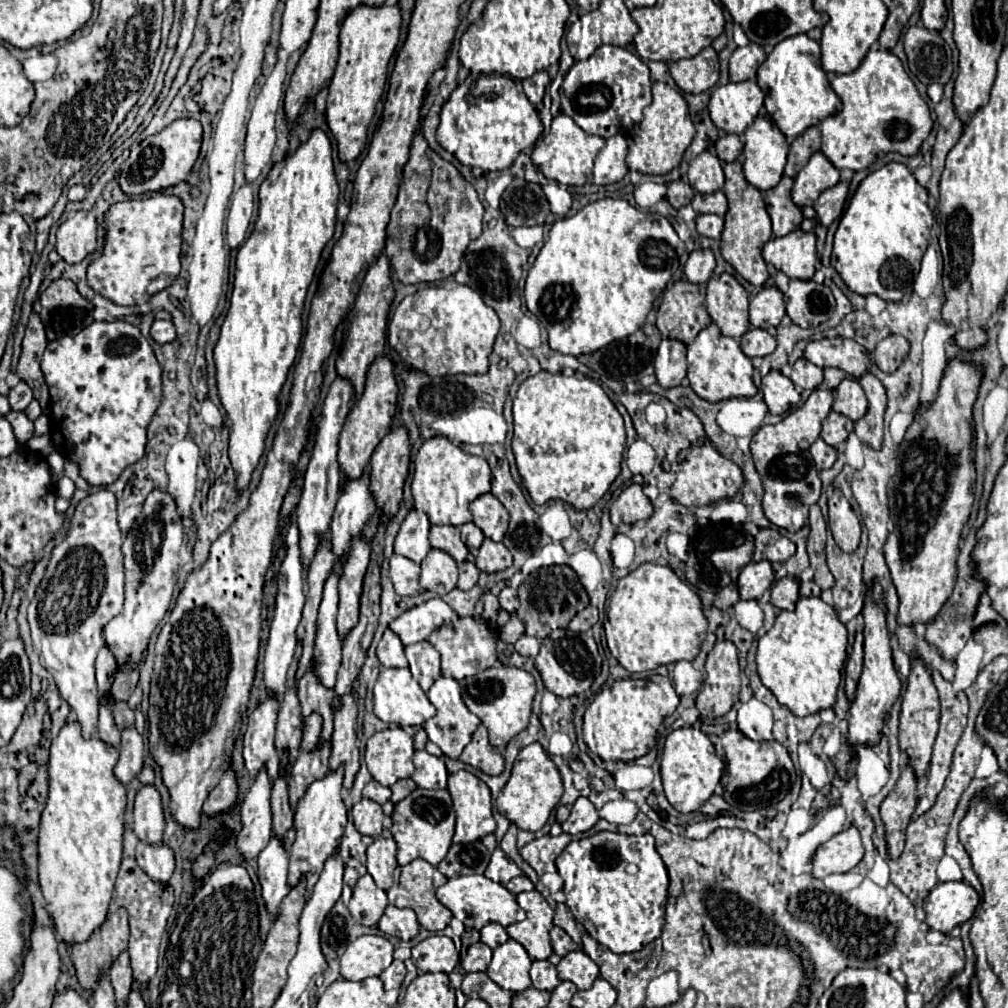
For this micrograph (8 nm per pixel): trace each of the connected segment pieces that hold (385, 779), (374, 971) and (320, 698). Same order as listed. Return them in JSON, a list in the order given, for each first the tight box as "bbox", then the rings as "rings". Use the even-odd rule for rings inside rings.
[{"bbox":[365,725,413,787],"rings":[[[391,725],[367,741],[365,763],[375,781],[391,787],[395,781],[413,775],[413,751],[413,737]]]},{"bbox":[341,935,393,981],"rings":[[[361,935],[347,945],[341,957],[341,975],[347,981],[363,981],[381,975],[393,961],[393,945],[379,935]]]},{"bbox":[297,669,333,739],"rings":[[[309,669],[297,683],[299,687],[299,701],[303,709],[303,717],[309,717],[313,711],[321,713],[323,717],[323,739],[331,739],[333,733],[333,689],[321,685],[313,669]]]}]

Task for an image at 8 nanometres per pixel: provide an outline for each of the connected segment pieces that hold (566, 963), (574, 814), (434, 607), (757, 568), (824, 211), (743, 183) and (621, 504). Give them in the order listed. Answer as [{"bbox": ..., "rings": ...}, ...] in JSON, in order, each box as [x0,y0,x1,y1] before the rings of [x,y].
[{"bbox":[557,949,599,989],"rings":[[[581,949],[567,953],[557,965],[559,979],[575,983],[579,989],[589,989],[593,981],[599,977],[597,963]]]},{"bbox":[563,797,599,835],"rings":[[[579,797],[573,807],[571,807],[571,815],[569,819],[563,823],[563,831],[577,835],[577,833],[585,833],[589,829],[593,829],[599,821],[597,809],[593,807],[593,803],[585,797]]]},{"bbox":[389,599,453,645],"rings":[[[429,599],[397,617],[389,625],[389,629],[399,635],[403,645],[411,645],[425,641],[435,629],[439,629],[441,625],[449,625],[451,619],[453,609],[443,599]]]},{"bbox":[737,561,773,599],"rings":[[[769,561],[747,563],[737,581],[741,599],[759,599],[771,585],[773,585],[773,569]]]},{"bbox":[813,181,849,227],"rings":[[[839,181],[835,187],[829,187],[829,191],[823,191],[813,205],[817,211],[817,221],[829,227],[833,219],[837,219],[843,213],[843,203],[847,201],[847,195],[849,195],[849,181]]]},{"bbox":[721,161,771,287],"rings":[[[733,161],[733,163],[725,163],[725,195],[729,199],[729,211],[725,215],[725,229],[721,235],[721,255],[725,257],[727,263],[733,265],[733,269],[745,277],[749,283],[761,287],[769,273],[767,273],[767,265],[761,257],[761,249],[763,245],[771,239],[771,219],[767,215],[765,209],[765,201],[761,197],[761,193],[747,183],[745,175],[743,175],[743,165],[741,161]]]},{"bbox":[611,485,653,523],"rings":[[[629,485],[621,491],[617,501],[611,505],[611,523],[635,523],[639,519],[649,519],[653,515],[653,503],[643,493],[641,485]]]}]

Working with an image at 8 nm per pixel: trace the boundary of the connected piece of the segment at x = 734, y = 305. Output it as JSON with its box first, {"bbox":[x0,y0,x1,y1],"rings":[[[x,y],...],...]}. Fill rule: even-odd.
{"bbox":[705,273,749,341],"rings":[[[721,273],[709,279],[705,307],[723,335],[739,341],[749,329],[749,299],[733,275]]]}

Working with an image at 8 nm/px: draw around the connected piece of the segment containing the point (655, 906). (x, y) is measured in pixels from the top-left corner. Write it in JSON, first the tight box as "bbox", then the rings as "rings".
{"bbox":[555,831,669,953],"rings":[[[603,831],[571,841],[555,863],[565,881],[567,907],[595,941],[613,953],[633,953],[661,935],[669,875],[649,833],[621,835]]]}

